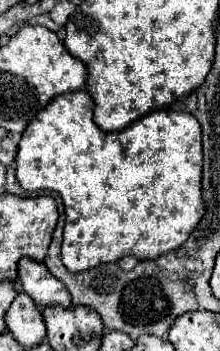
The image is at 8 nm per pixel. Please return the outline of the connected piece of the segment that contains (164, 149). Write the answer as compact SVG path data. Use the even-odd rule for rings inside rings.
M86 90L56 96L22 132L16 152L16 180L28 190L58 192L66 206L66 226L62 242L64 266L78 274L124 256L156 260L178 248L190 236L204 214L200 196L202 180L202 140L200 124L186 112L154 110L120 132L102 132L92 122L94 102Z

